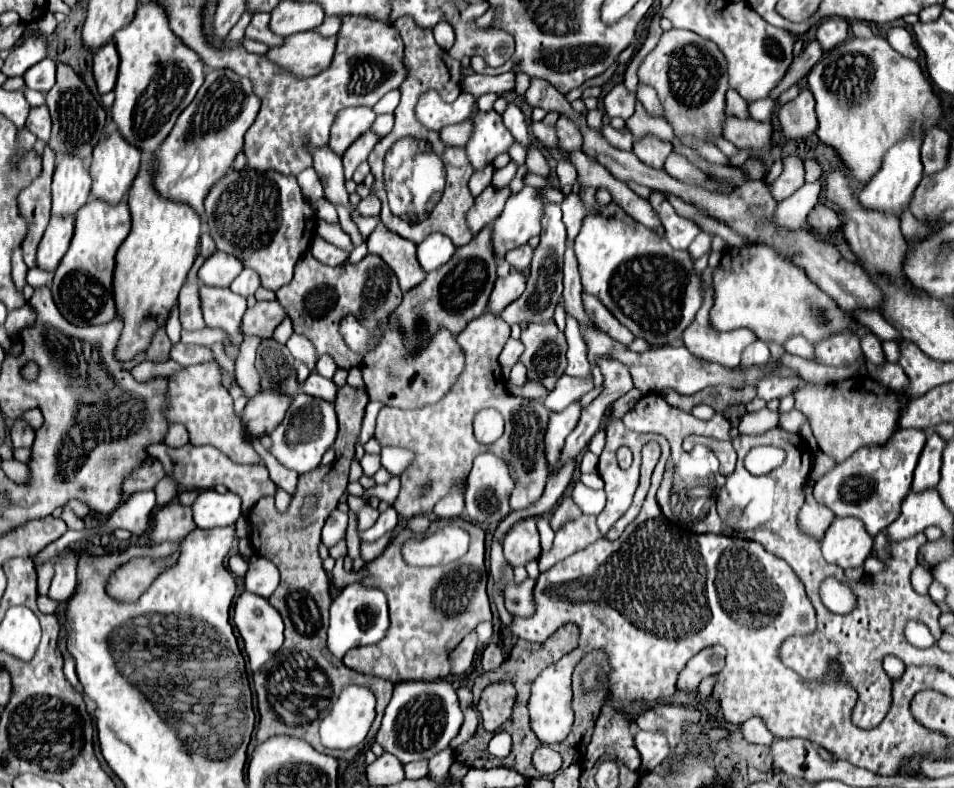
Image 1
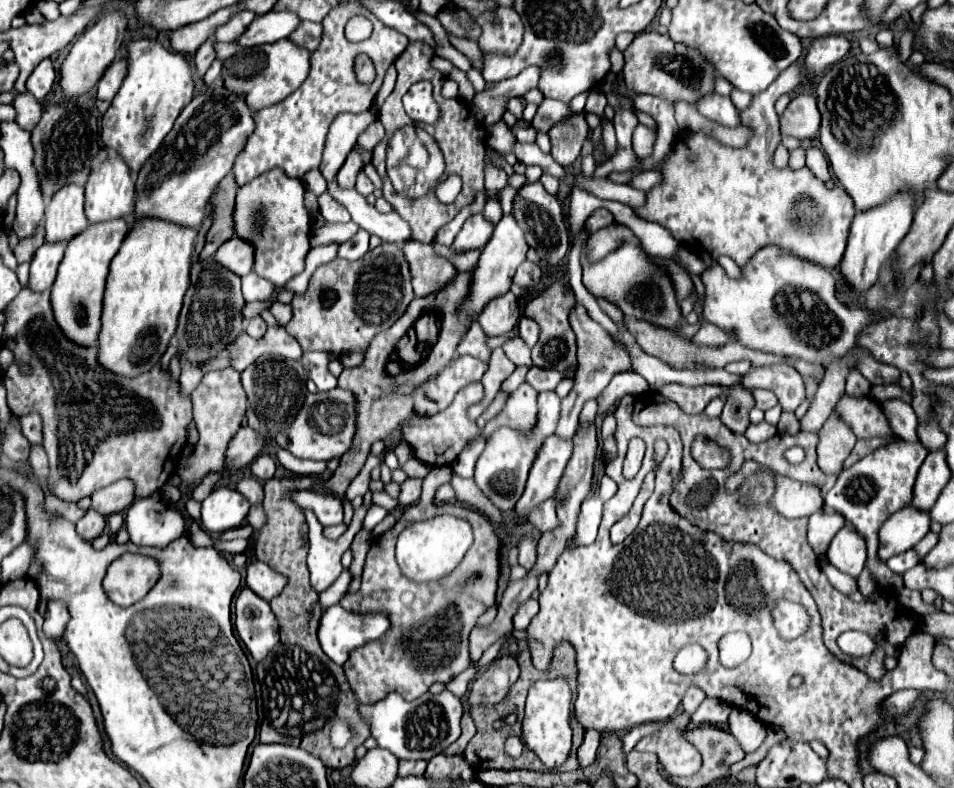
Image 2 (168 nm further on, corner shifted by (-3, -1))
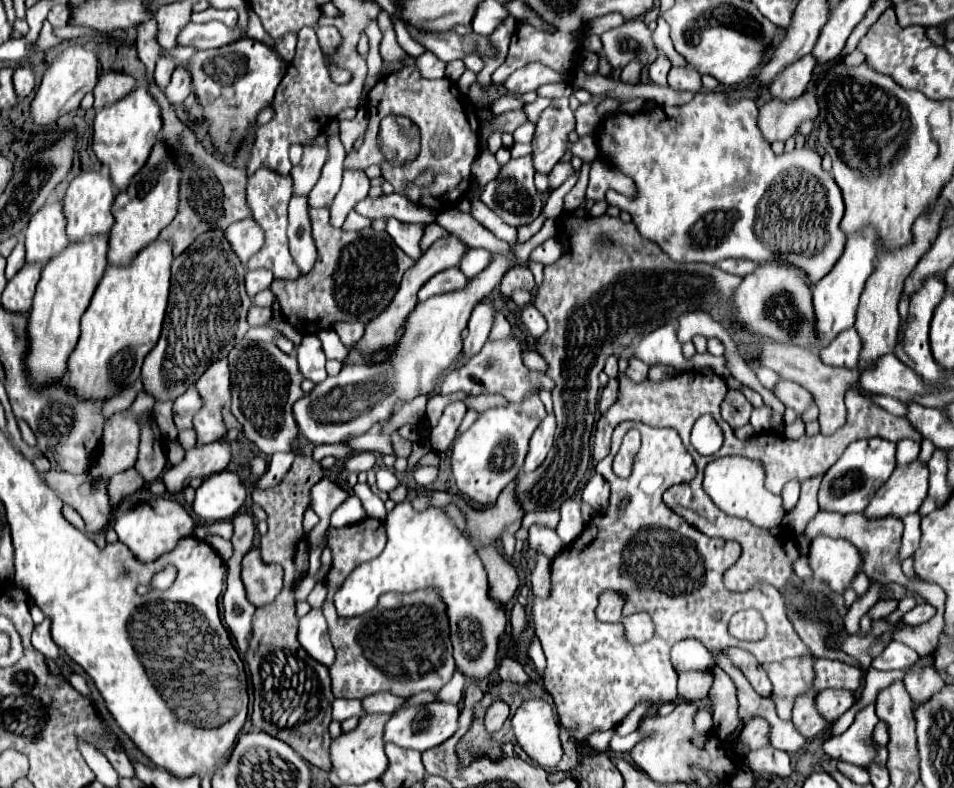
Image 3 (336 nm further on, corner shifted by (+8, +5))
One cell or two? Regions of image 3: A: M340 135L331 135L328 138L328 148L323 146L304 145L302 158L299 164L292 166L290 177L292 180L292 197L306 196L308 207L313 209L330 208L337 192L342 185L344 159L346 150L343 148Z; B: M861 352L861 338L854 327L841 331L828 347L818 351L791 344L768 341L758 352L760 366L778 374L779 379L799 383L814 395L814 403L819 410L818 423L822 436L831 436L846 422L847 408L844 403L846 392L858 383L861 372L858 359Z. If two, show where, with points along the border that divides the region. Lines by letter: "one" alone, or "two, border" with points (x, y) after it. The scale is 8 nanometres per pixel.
A: two, border (328, 148), (327, 157), (318, 178), (310, 191), (305, 195)
B: two, border (819, 351), (820, 357), (828, 364), (857, 368)

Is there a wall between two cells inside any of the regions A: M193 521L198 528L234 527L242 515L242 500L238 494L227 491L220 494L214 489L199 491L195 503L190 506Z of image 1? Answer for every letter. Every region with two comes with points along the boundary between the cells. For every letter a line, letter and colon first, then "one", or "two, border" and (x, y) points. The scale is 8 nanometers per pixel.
A: one

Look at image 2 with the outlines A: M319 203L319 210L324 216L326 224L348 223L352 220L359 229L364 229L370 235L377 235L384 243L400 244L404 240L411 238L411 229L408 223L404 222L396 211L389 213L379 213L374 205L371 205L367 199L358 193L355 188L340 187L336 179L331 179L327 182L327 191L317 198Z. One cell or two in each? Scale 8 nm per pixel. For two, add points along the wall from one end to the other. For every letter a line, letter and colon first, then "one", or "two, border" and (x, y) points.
A: two, border (327, 189), (327, 192), (347, 211), (351, 219)

